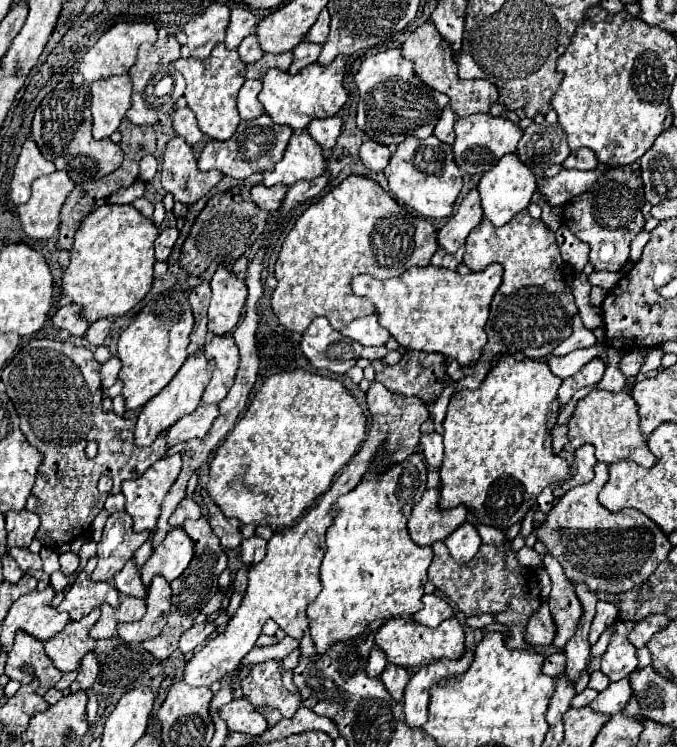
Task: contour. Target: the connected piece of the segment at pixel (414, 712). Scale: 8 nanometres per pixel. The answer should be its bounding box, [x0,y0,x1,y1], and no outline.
[404,649,474,727]

